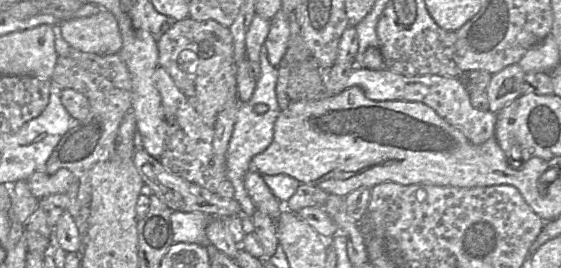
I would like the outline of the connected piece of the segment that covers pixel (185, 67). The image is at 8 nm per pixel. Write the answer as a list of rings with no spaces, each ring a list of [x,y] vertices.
[[[189,16],[174,22],[158,40],[159,66],[166,69],[176,86],[209,125],[229,101],[237,98],[236,62],[228,27],[215,20],[199,21]]]

